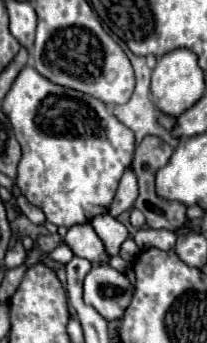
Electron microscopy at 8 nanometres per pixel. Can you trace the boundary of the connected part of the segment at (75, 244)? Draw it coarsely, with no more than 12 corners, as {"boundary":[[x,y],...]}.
{"boundary":[[91,224],[71,226],[65,244],[75,256],[105,264],[105,244]]}

